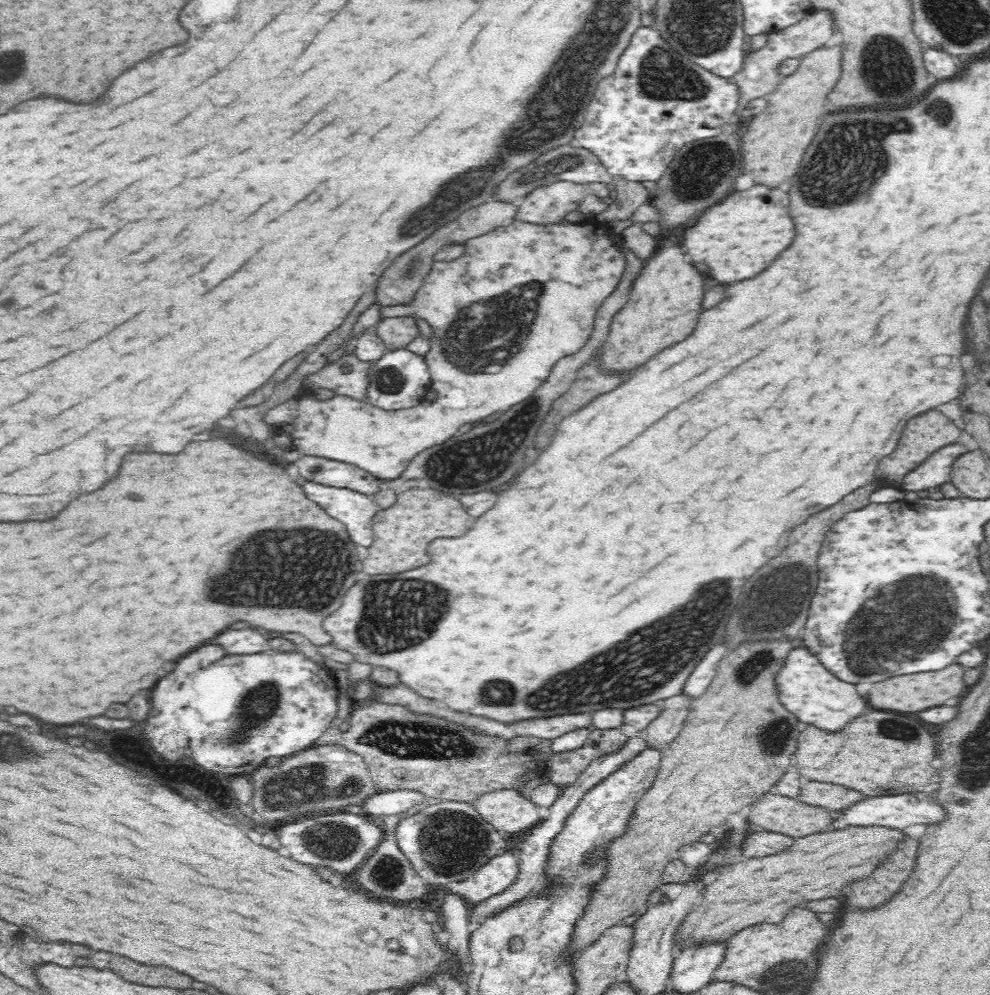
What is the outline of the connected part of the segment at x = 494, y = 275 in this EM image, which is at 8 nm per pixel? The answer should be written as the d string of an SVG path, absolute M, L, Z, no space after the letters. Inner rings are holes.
M516 220L508 226L496 227L488 234L470 238L466 240L464 256L452 262L434 264L430 276L424 278L422 287L410 302L379 308L382 317L424 318L433 329L431 349L424 358L431 376L430 388L436 392L434 402L384 410L367 400L359 401L333 393L328 399L320 399L316 394L304 390L298 396L270 408L262 420L272 428L290 434L296 444L296 452L304 456L320 456L322 459L352 464L378 479L396 479L415 454L455 435L464 422L478 424L480 420L488 420L492 412L502 412L528 400L558 359L570 356L584 346L592 330L596 308L618 284L624 265L624 257L611 242L607 228L590 222L570 224L566 220L562 224L536 226ZM498 258L508 260L504 260L500 266Z

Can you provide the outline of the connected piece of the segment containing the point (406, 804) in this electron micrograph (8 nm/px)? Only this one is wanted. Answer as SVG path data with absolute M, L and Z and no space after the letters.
M390 790L370 796L362 804L364 814L384 817L386 815L406 815L413 811L416 804L422 802L424 796L415 790Z

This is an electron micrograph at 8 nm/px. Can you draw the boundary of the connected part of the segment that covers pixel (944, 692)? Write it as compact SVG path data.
M952 664L940 672L920 672L916 676L896 676L896 678L884 680L870 690L868 700L874 708L880 708L880 710L922 712L922 710L946 704L946 700L962 694L962 690L964 690L964 668L960 664Z

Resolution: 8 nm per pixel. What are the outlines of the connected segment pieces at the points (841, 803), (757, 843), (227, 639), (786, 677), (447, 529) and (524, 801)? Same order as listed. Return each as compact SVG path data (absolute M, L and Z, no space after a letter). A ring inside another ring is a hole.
M808 782L800 790L800 802L826 808L826 810L846 810L854 806L856 802L862 800L860 792L842 788L842 786L832 786L832 784L820 784L820 782Z
M756 830L746 836L741 845L741 853L744 858L762 858L762 856L772 856L780 850L786 850L792 846L792 838L784 836L778 832L766 832L766 830Z
M228 628L222 634L218 634L212 642L222 644L230 654L252 654L268 649L266 638L252 628L242 628L242 630Z
M796 648L788 654L788 660L776 680L778 680L778 688L780 688L780 702L800 722L812 724L820 730L838 732L852 718L862 716L862 712L866 712L866 708L868 708L866 700L856 692L854 684L842 682L840 678L832 676L806 648Z
M418 486L407 488L397 494L396 503L390 508L378 508L372 516L372 544L368 547L368 555L360 562L366 574L396 574L408 568L416 568L416 564L424 564L428 560L426 546L430 540L438 536L456 538L466 530L468 514L462 508L456 496L448 495L433 488L422 489Z
M496 789L472 802L480 816L501 832L525 832L542 821L538 805L514 789Z

